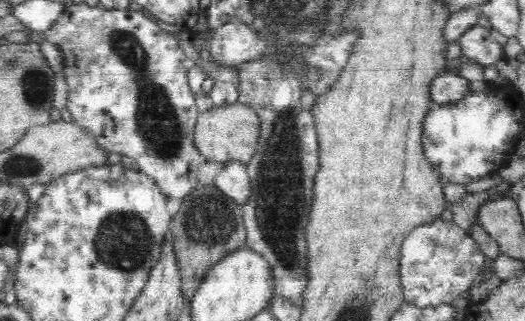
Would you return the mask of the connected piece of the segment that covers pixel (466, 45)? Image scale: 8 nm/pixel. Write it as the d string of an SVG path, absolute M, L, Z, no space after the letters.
M473 24L470 28L458 40L462 55L484 67L494 65L504 58L503 46L491 37L489 29L479 24Z

